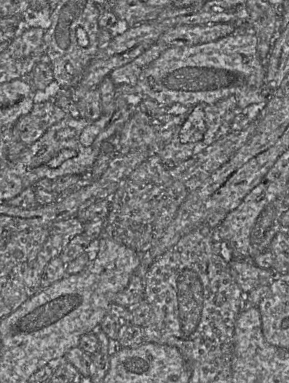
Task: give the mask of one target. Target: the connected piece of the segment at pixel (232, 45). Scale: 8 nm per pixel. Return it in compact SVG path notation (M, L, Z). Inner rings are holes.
M238 26L238 31L204 44L194 46L169 46L156 60L140 74L135 92L144 98L151 98L166 107L181 104L192 107L199 103L213 104L229 96L234 96L240 110L252 104L264 103L268 100L265 86L266 67L259 58L257 37L247 26Z

